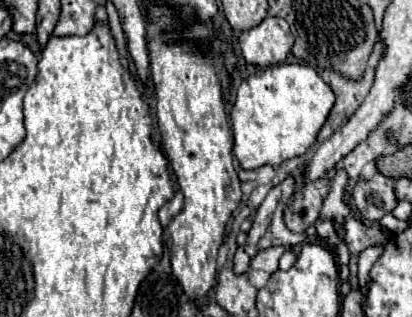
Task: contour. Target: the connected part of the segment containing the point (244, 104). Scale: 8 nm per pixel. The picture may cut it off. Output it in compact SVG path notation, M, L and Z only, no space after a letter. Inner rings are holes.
M300 62L268 66L264 74L246 78L236 94L234 108L230 112L234 132L234 156L244 170L270 164L278 168L284 160L306 154L316 142L336 94L318 76L318 72Z

